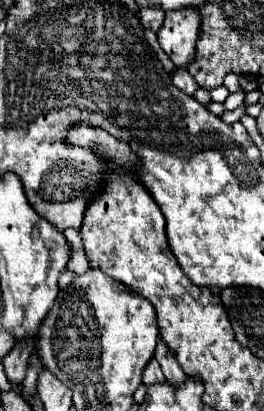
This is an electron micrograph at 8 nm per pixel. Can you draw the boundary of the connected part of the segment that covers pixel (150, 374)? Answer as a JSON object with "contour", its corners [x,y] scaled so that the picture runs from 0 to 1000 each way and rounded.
{"contour":[[[576,873],[568,888],[545,898],[545,932],[553,937],[598,937],[614,927],[621,927],[621,912],[606,903],[606,888],[598,888],[591,873]]]}

